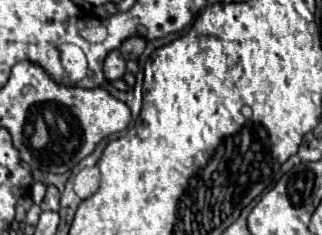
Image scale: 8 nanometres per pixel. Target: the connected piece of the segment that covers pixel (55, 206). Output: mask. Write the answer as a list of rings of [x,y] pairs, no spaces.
[[[47,186],[47,194],[41,202],[41,210],[59,210],[59,190],[55,186]]]

